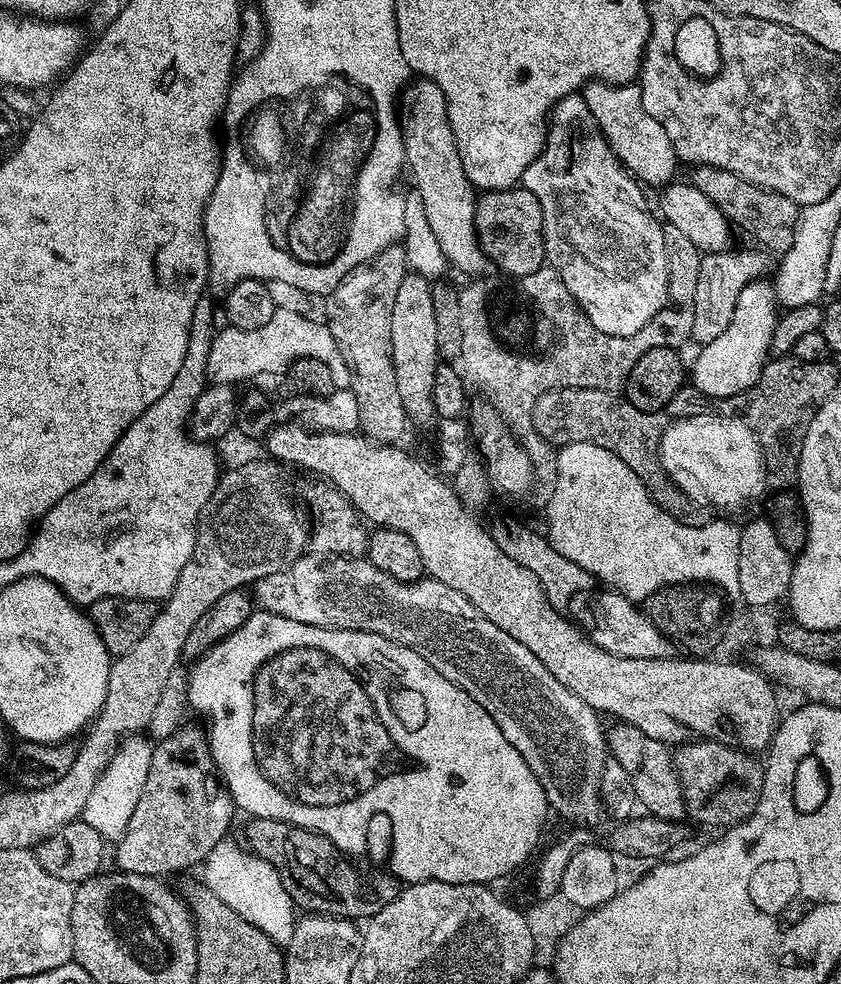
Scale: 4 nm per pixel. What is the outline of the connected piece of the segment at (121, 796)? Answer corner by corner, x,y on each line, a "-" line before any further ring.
137,734
125,739
92,791
90,812
96,815
96,829
98,834
104,836
105,841
119,842
122,834
126,834
126,826
130,826
130,814
134,814
134,806
138,806
142,786
146,786
146,774
150,770
154,744
153,741
143,740
144,738
143,735

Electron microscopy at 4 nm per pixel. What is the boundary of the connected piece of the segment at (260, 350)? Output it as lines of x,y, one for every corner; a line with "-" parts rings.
277,308
273,318
258,330
242,330
232,325
221,327
212,338
205,379
211,384
239,384
266,374
285,373
298,358
318,358
333,375
336,389
351,387
349,367
338,350
326,324
308,320
296,312

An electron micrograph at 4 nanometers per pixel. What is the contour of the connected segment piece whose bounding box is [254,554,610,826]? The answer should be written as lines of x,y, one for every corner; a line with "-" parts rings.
305,554
286,570
256,581
254,600
263,611
273,612
282,618
294,618
294,622
306,622
310,626
322,626
330,630
362,630
370,634
378,634
382,638
393,640
414,650
419,656
426,658
426,662
430,662
430,666
434,666
434,670
438,670
438,674
442,674
442,678
450,678
450,682
454,682
459,688
466,690
466,694
470,694
470,698
474,698
474,702
478,702
482,706
482,710
486,710
486,714
490,714
490,718
494,718
494,722
498,722
498,730
502,730
502,738
506,738
506,742
510,742
510,746
514,746
514,750
518,750
518,754
522,754
522,758
526,758
526,766
530,766
530,770
534,770
548,799
548,807
555,815
557,812
562,819
569,820
569,825
572,826
593,826
592,824
598,823
600,819
605,819
606,809
600,800
600,783
604,773
604,763
610,759
610,753
606,743
605,725
600,725
601,717
589,704
582,702
582,698
578,698
578,694
566,690
566,686
562,686
562,682
558,682
558,678
554,678
554,674
550,674
550,670
546,670
546,666
542,666
542,662
538,662
538,658
534,658
534,654
530,654
530,650
526,650
526,646
522,646
522,642
518,642
518,638
510,638
510,634
506,634
506,630
498,630
498,626
494,626
494,622
490,622
490,618
483,616
469,600
462,598
462,594
458,594
458,590
450,590
450,586
446,586
441,580
431,578
421,578
407,584
398,578
390,578
390,574
386,574
386,570
378,570
378,566
374,566
367,558
349,558
340,554
335,558
320,559
315,555

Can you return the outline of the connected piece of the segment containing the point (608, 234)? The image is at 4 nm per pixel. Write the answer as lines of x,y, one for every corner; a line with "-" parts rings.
579,95
560,101
550,116
550,139
540,156
524,171
522,186
542,206
547,267
560,275
573,300
596,329
611,336
633,336
668,304
668,243
664,241
661,221
648,213
645,189
612,153
607,140
599,134
572,136
579,119
589,119
588,107

